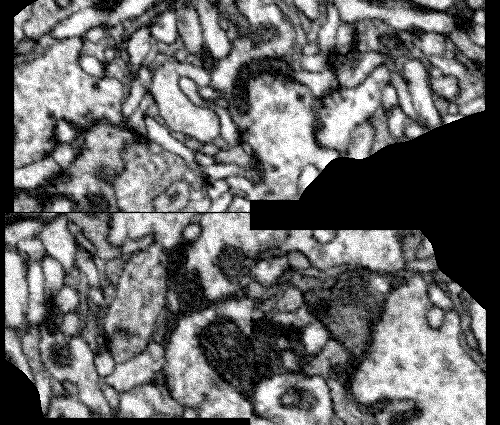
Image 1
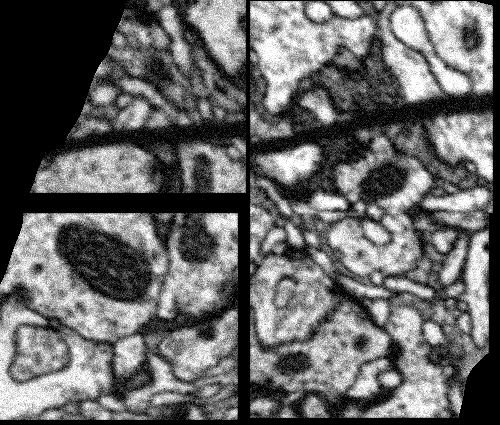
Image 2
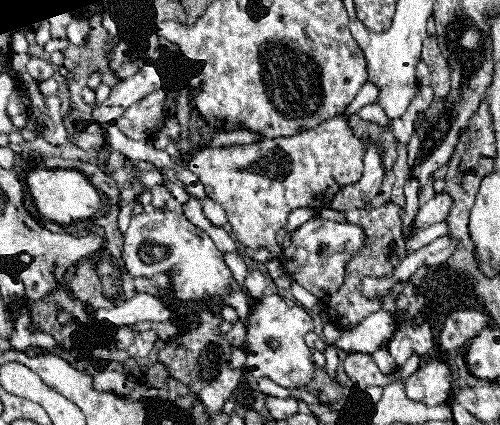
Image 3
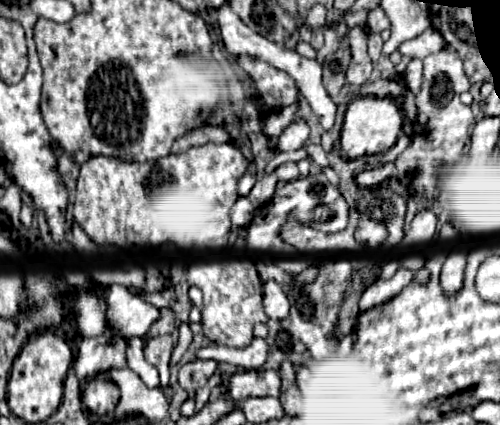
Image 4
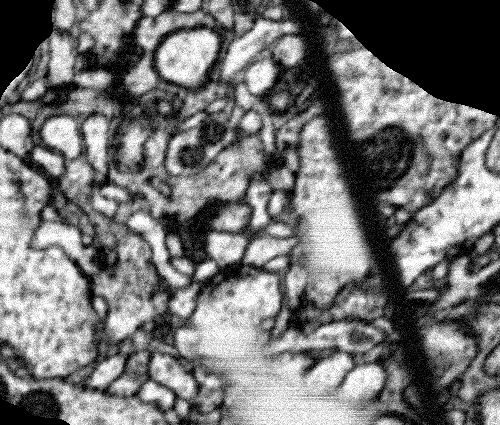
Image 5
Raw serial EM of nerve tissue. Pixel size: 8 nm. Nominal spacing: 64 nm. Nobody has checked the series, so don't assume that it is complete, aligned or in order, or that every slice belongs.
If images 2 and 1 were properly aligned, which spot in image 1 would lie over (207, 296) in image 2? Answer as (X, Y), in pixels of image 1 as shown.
(182, 267)

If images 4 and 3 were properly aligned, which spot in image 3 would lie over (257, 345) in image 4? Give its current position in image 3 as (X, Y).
(268, 395)

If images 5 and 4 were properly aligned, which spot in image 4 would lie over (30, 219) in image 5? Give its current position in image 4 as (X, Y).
(446, 267)

